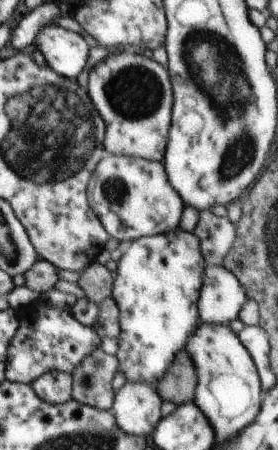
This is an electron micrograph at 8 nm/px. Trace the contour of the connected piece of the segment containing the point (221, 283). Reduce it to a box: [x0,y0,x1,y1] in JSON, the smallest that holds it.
[197,265,247,325]

